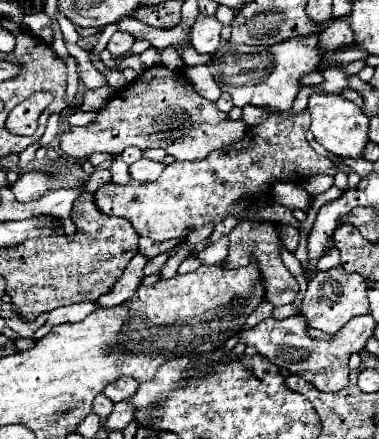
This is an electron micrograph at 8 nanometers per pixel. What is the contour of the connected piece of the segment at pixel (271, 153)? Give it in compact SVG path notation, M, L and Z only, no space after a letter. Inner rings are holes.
M263 107L263 109L267 111L267 119L263 119L259 125L249 127L247 133L245 133L245 137L243 137L243 141L237 141L235 145L227 145L223 151L213 151L213 153L211 153L207 159L203 159L203 161L175 161L175 163L171 163L171 165L165 167L165 171L161 173L161 177L157 177L155 181L149 181L149 183L129 181L127 185L117 185L117 183L105 183L105 185L101 185L101 187L93 193L95 203L97 203L97 209L99 209L103 215L115 215L115 217L125 217L125 219L129 219L139 237L149 237L149 239L153 239L153 241L167 241L167 239L183 237L185 233L193 233L193 231L197 231L197 229L201 229L201 227L215 227L215 225L219 225L223 219L227 219L229 215L241 217L241 215L245 215L245 213L247 213L249 209L253 209L253 207L273 203L273 201L271 201L271 187L273 187L275 181L295 181L295 183L303 183L305 179L309 179L309 177L313 177L313 175L321 175L321 173L325 173L325 175L335 175L335 173L339 171L339 167L337 167L331 159L321 157L321 155L309 145L309 141L307 141L307 137L305 137L305 135L307 135L307 129L309 129L309 111L307 111L307 109L303 109L301 113L289 115L289 117L283 117L283 115L281 115L279 111L275 111L275 109L267 109L267 107Z

